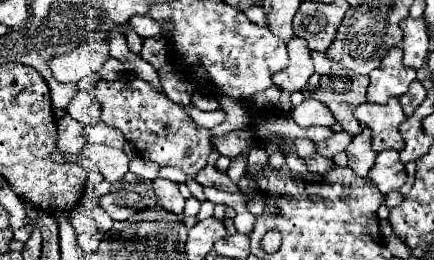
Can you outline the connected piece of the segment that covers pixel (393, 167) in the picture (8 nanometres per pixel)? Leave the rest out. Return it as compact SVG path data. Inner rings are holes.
M395 149L381 151L377 155L373 169L369 171L369 179L379 187L379 191L383 195L387 195L393 189L399 189L407 179L405 165L399 159L399 151L395 151Z

